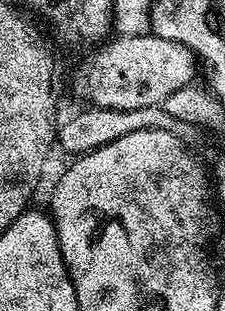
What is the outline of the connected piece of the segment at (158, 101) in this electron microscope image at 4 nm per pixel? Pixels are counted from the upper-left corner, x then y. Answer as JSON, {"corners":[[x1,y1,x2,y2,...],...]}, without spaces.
{"corners":[[151,32,124,34,106,41,87,62,78,66,78,90,91,107,130,110,149,105,161,106,172,92,180,92,180,88,195,81,195,56,182,44,176,44,176,40,164,40]]}

